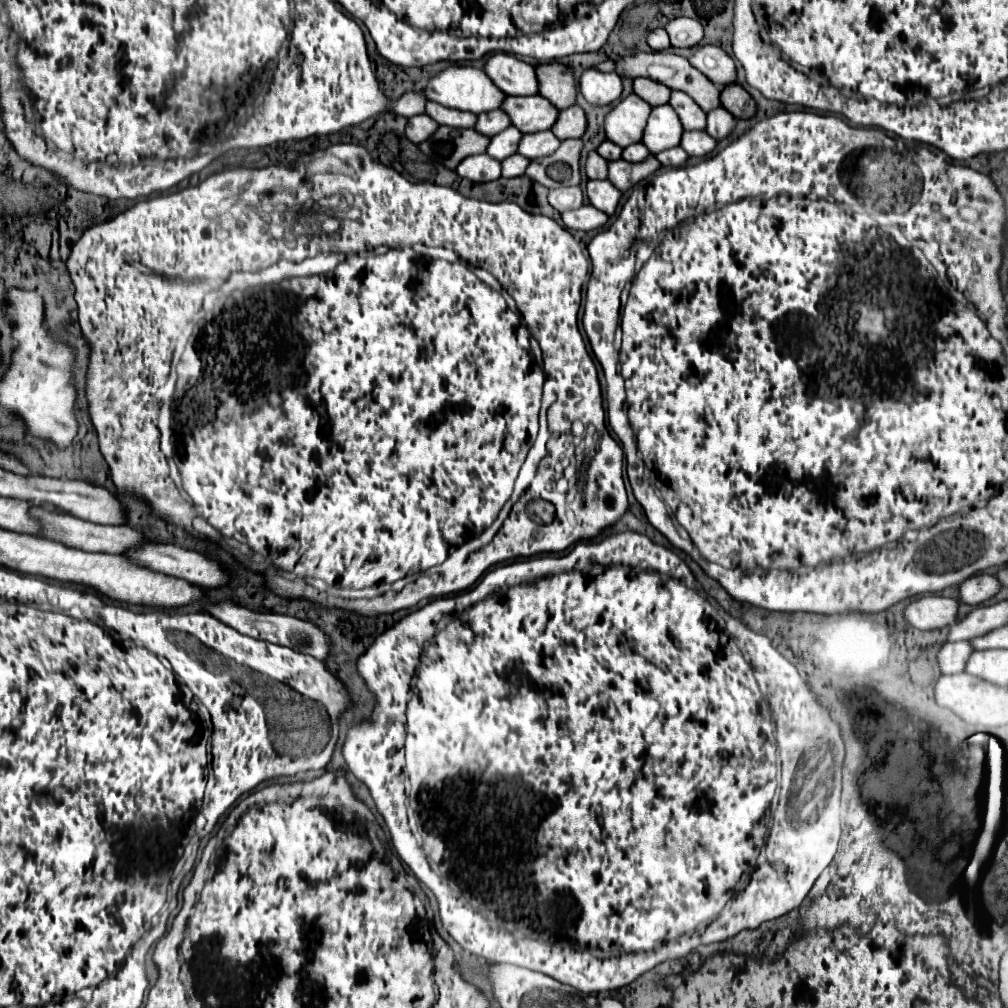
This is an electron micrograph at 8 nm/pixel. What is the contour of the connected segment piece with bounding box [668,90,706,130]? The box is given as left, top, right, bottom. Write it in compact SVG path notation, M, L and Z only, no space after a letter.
M674 90L670 94L670 102L668 104L676 110L684 130L704 130L704 116L706 114L702 112L702 108L688 94Z

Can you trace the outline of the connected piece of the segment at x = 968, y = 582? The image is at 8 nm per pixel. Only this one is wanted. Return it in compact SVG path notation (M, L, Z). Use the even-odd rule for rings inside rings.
M976 574L976 576L970 576L964 582L960 582L956 588L958 588L960 602L978 606L978 604L990 600L1000 590L1000 582L990 574Z

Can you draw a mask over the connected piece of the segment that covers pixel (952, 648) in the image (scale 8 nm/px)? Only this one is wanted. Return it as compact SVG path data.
M946 642L936 656L940 672L942 674L962 672L970 654L972 654L972 646L968 642Z

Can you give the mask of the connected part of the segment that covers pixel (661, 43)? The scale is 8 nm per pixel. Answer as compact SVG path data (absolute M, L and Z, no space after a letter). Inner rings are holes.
M656 28L656 30L648 32L648 36L646 36L646 42L648 42L648 46L650 46L652 50L656 50L656 52L670 48L668 34L664 32L664 28Z

